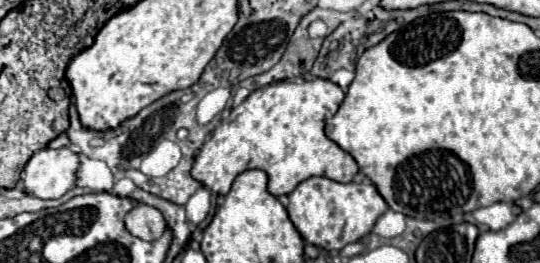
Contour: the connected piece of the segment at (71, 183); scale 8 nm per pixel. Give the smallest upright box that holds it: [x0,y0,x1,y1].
[21,147,79,199]

